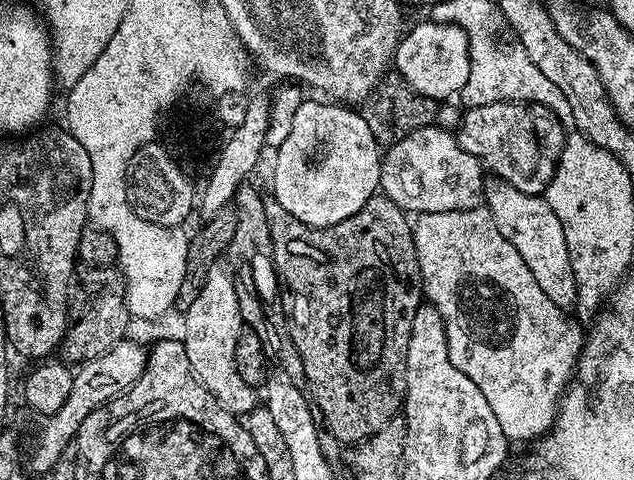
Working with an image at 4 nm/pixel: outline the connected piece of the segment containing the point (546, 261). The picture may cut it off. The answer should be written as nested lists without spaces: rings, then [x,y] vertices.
[[[489,179],[485,183],[483,201],[495,219],[495,227],[499,227],[499,235],[503,235],[503,239],[523,255],[523,263],[531,267],[535,283],[543,287],[543,295],[560,309],[576,306],[577,284],[567,255],[567,239],[563,239],[563,223],[559,223],[559,215],[551,211],[548,200],[535,193],[519,191],[509,181]]]

